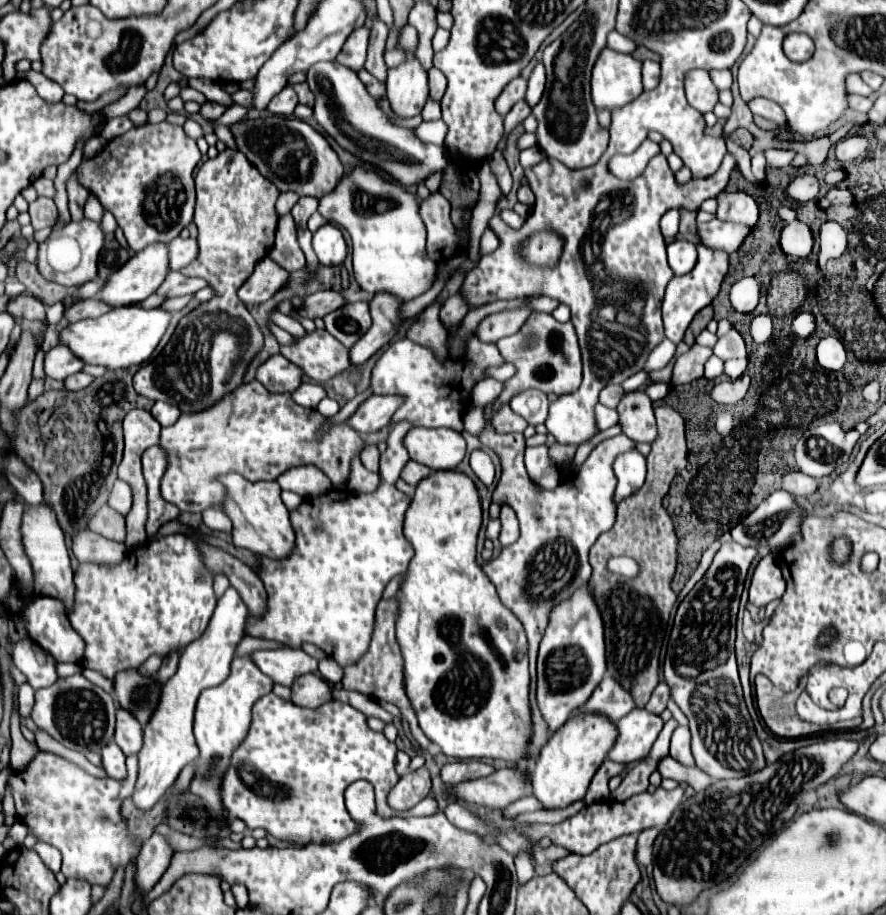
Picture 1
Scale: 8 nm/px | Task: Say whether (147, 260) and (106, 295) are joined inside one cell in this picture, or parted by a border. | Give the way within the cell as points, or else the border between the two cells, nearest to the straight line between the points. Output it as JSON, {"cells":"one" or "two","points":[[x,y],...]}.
{"cells":"one","points":[[128,273]]}

